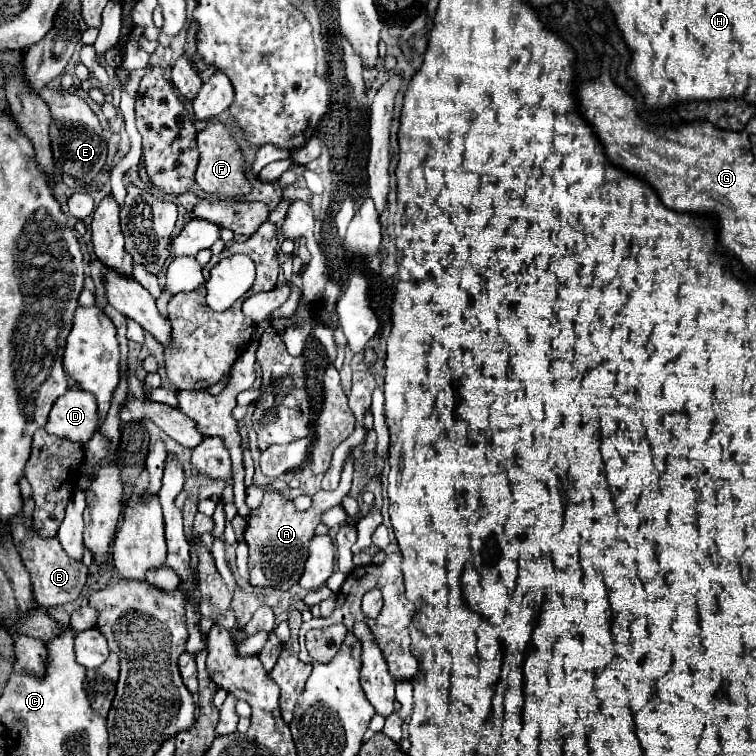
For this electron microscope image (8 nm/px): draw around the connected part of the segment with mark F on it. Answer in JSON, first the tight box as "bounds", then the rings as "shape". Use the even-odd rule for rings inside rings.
{"bounds":[196,121,250,197],"shape":[[[210,121],[208,127],[198,133],[198,151],[200,151],[200,165],[196,171],[196,183],[208,195],[234,197],[234,195],[244,195],[250,191],[250,185],[244,177],[244,157],[238,151],[238,145],[232,139],[230,131],[224,127],[224,123]]]}

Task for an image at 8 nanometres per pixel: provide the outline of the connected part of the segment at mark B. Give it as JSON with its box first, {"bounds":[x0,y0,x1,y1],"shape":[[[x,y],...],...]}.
{"bounds":[12,499,88,607],"shape":[[[24,499],[24,511],[22,515],[18,515],[18,519],[14,519],[14,525],[12,525],[12,541],[22,557],[22,565],[30,573],[30,581],[34,587],[34,599],[38,601],[40,607],[54,607],[54,605],[70,603],[80,595],[86,583],[86,577],[88,577],[88,567],[82,561],[72,559],[64,551],[58,535],[40,537],[32,525],[32,513],[34,513],[34,501]]]}

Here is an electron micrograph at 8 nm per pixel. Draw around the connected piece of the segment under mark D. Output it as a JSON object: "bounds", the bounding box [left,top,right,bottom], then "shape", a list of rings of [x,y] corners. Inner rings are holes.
{"bounds":[44,389,98,445],"shape":[[[68,389],[66,395],[56,399],[44,429],[50,435],[84,445],[96,431],[96,425],[98,415],[94,395],[80,389]]]}

